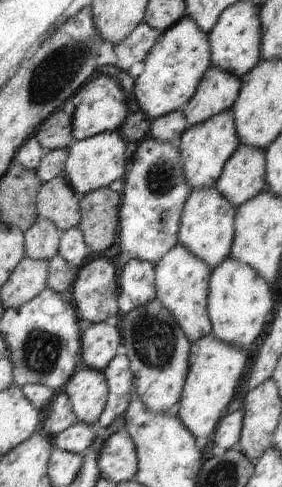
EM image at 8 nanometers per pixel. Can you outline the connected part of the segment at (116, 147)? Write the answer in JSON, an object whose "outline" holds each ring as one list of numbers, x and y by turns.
{"outline":[[115,132,101,133,90,139,75,140,75,143,69,149,68,161,65,167,65,177,69,179,71,187,80,196,85,196,93,191,98,191,109,187,111,183,125,177,129,165,127,157,127,141]]}

